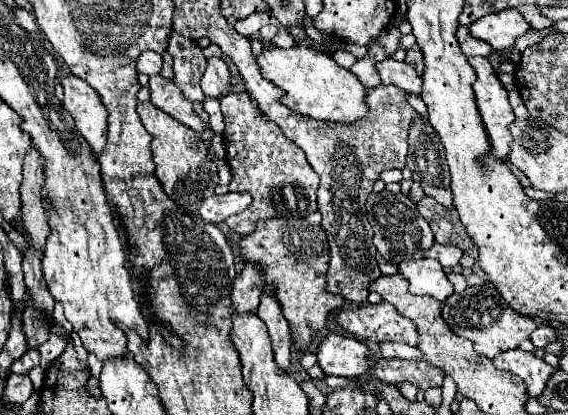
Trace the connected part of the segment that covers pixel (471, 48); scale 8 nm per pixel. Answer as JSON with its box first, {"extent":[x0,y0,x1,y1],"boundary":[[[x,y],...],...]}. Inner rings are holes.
{"extent":[457,25,493,57],"boundary":[[[459,25],[459,29],[457,29],[457,39],[459,39],[461,51],[463,51],[467,57],[475,57],[475,55],[487,57],[487,55],[493,51],[489,45],[485,45],[485,41],[477,41],[477,37],[469,37],[469,27]]]}

